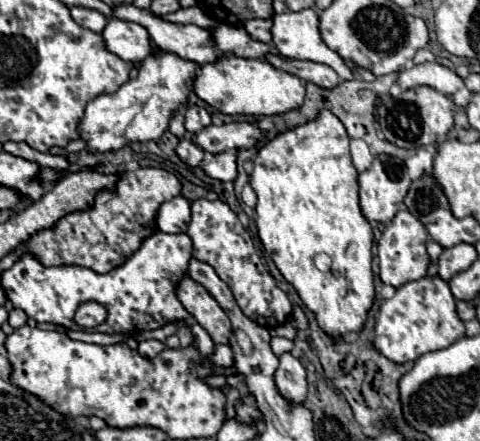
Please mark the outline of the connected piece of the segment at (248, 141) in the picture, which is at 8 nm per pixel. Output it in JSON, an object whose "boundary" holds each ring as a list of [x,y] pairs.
{"boundary":[[[249,123],[209,125],[201,133],[193,135],[193,143],[209,153],[221,153],[227,149],[249,149],[261,139],[261,131]]]}

